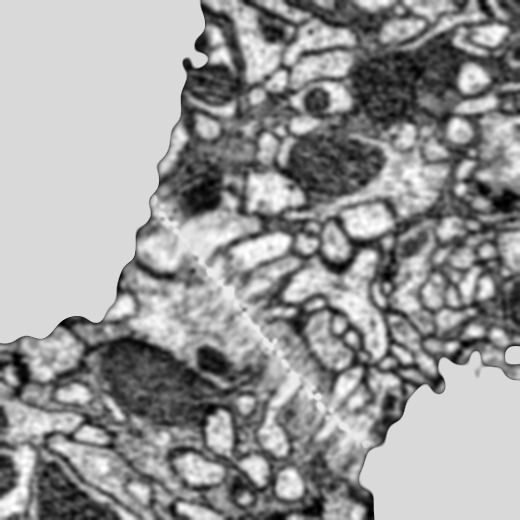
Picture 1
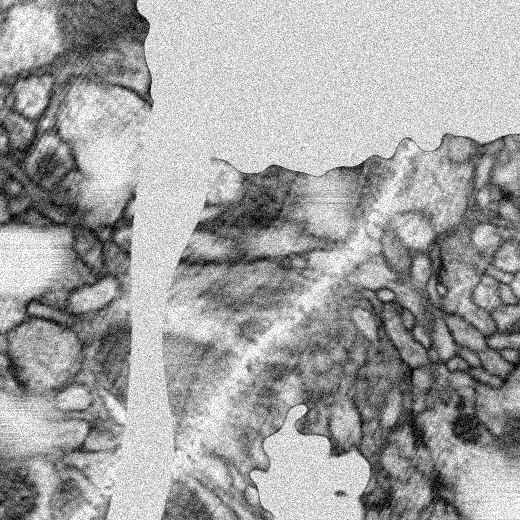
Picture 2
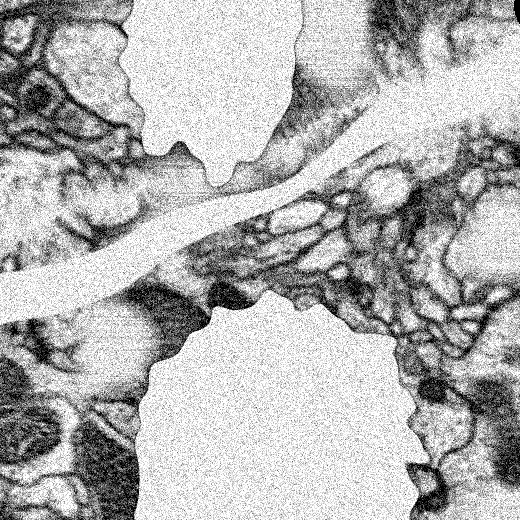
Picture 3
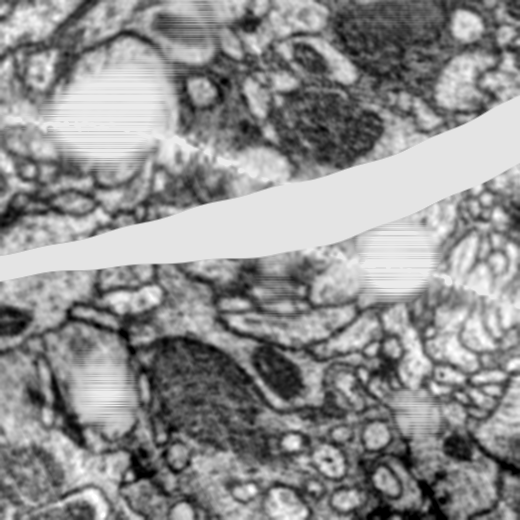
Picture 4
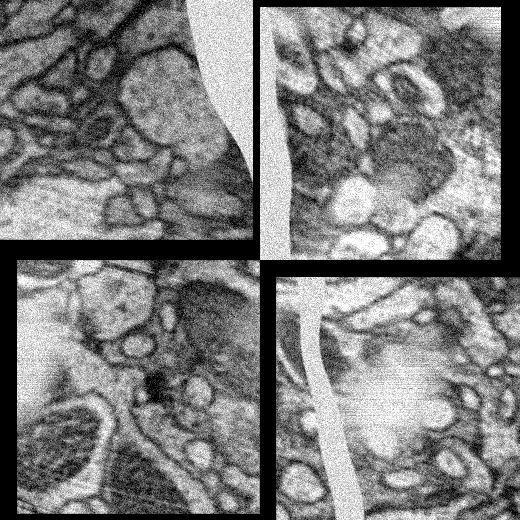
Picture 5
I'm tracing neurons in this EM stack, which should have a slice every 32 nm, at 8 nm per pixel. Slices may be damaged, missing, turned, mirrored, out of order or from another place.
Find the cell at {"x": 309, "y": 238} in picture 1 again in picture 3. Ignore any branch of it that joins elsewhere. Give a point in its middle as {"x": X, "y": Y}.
{"x": 332, "y": 219}

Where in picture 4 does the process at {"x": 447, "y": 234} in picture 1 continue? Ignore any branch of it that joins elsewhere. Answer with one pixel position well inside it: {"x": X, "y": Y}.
{"x": 466, "y": 253}

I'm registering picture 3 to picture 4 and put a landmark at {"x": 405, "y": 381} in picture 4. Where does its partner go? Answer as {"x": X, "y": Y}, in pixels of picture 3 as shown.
{"x": 380, "y": 309}

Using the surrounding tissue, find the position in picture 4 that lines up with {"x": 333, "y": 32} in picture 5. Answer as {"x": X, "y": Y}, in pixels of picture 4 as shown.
{"x": 232, "y": 4}

